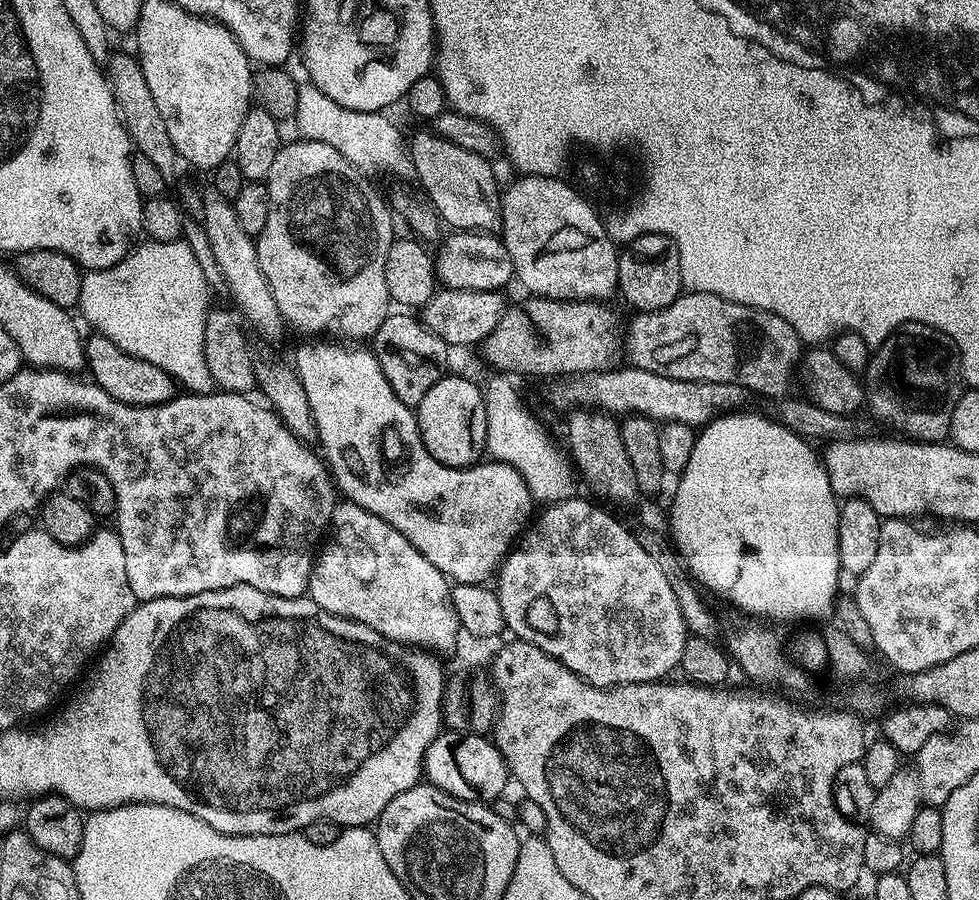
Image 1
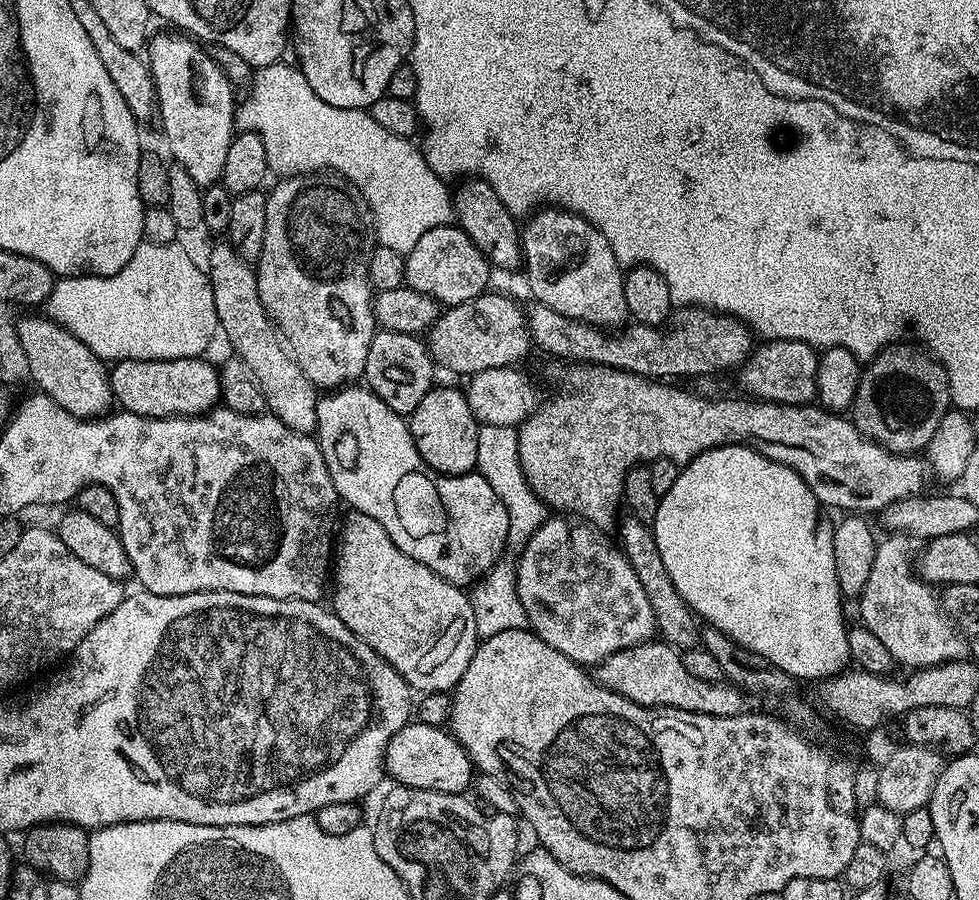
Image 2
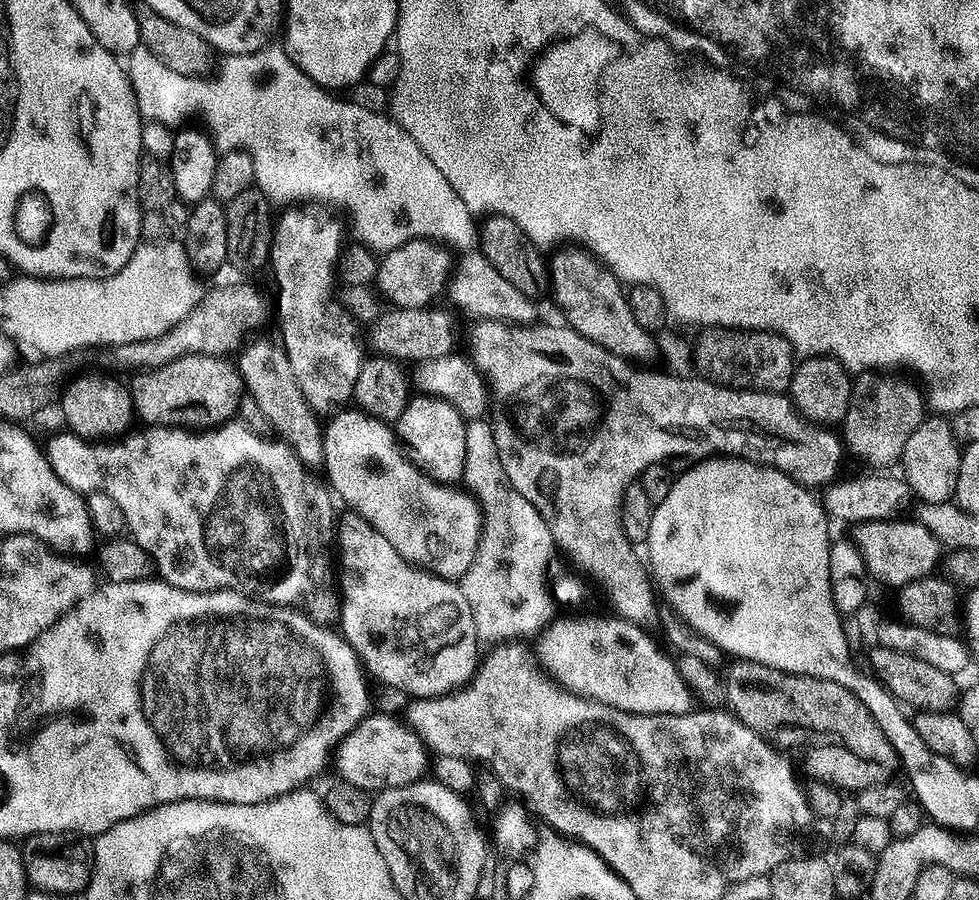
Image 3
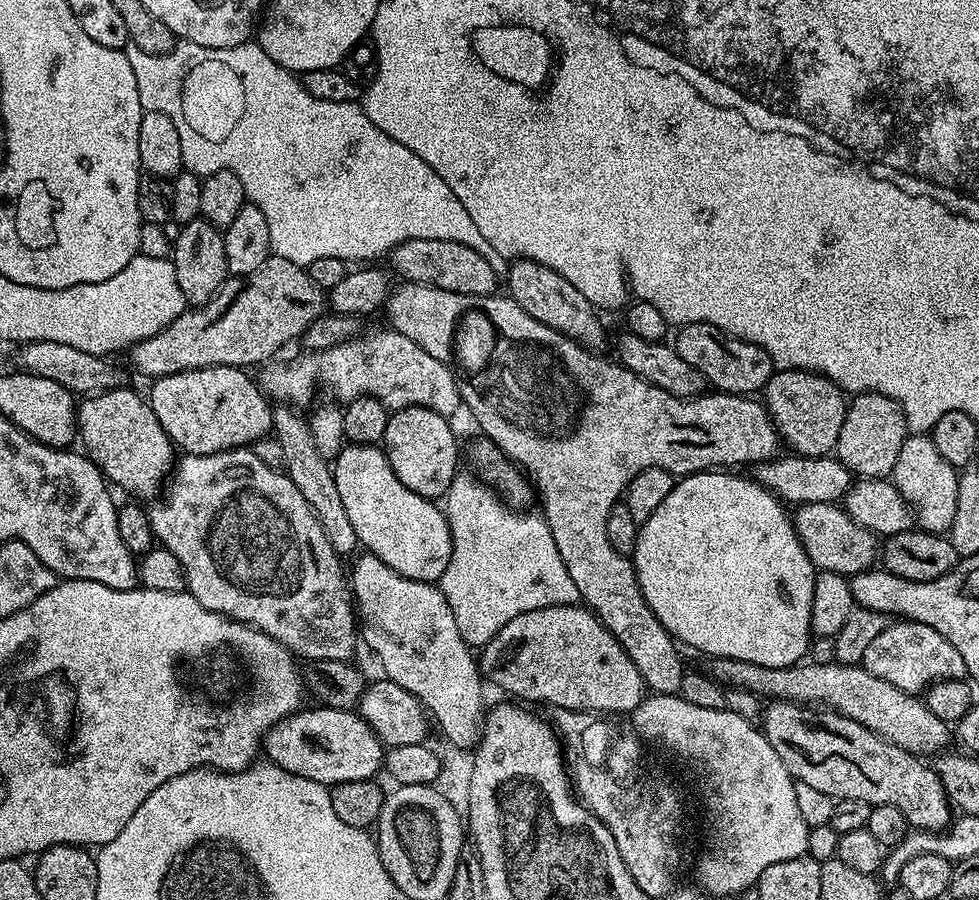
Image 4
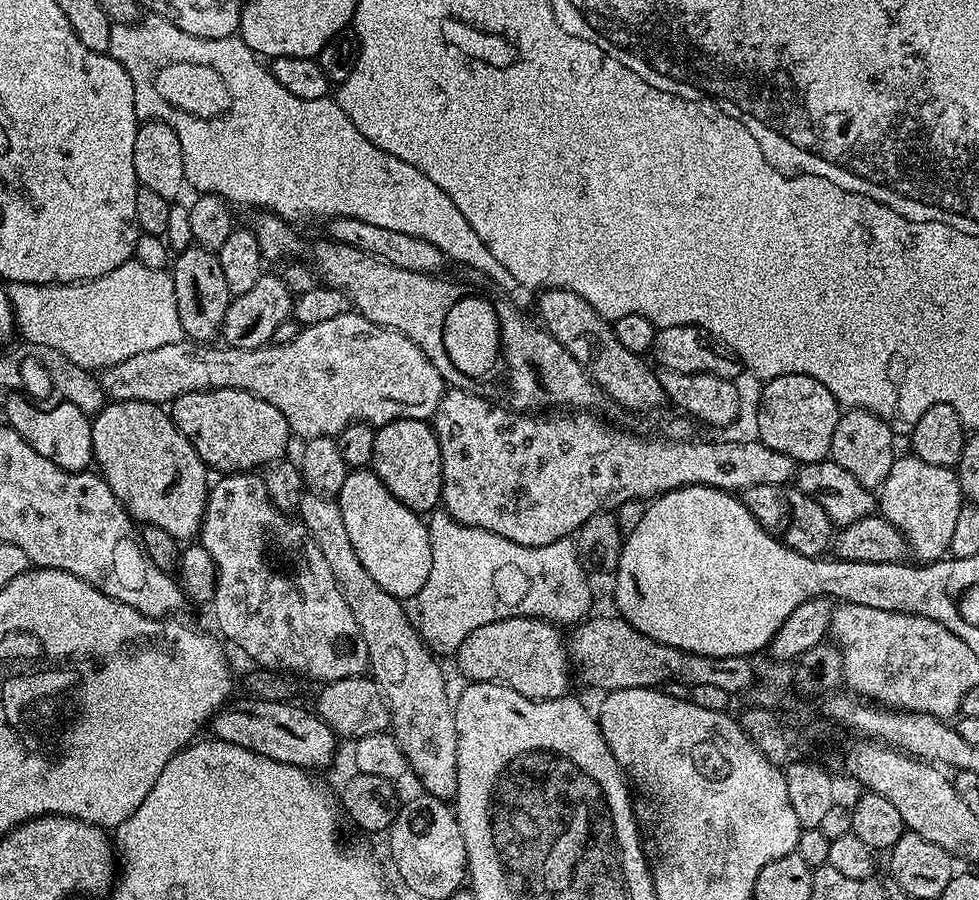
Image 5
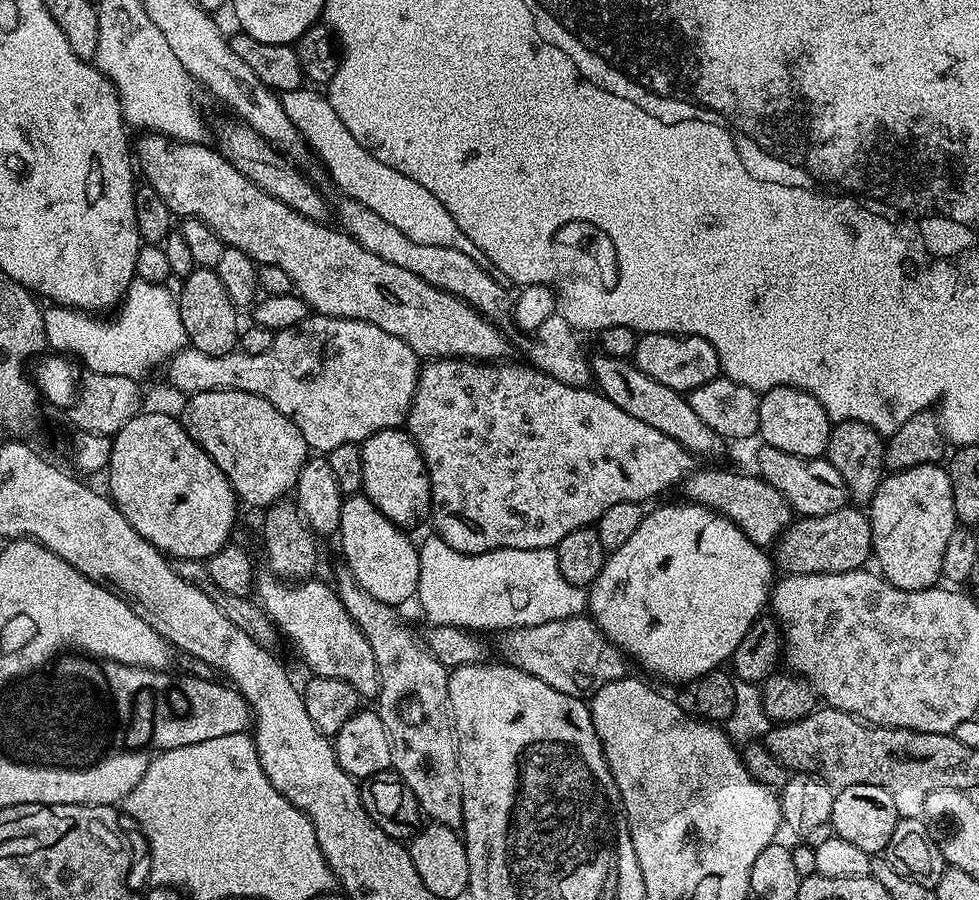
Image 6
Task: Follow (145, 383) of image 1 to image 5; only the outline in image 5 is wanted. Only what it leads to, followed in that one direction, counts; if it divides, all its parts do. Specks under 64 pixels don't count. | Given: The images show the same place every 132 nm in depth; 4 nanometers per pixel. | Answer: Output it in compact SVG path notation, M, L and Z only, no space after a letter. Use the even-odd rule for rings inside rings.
M211 388L205 392L187 392L172 401L170 415L180 433L192 443L194 450L203 458L209 469L216 471L217 468L217 473L220 474L260 470L273 464L275 460L281 459L287 453L284 451L288 448L290 429L286 418L282 418L282 413L274 410L274 406L270 406L270 402L266 402L246 390Z

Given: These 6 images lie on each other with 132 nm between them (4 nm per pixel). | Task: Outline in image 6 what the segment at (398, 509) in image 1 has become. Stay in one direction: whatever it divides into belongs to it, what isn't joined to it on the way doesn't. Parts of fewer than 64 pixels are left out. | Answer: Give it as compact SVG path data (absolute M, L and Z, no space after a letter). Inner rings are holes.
M357 494L345 499L340 511L340 531L338 533L340 548L344 551L345 561L343 560L343 563L362 586L362 590L366 590L366 594L374 594L374 598L378 598L378 602L401 606L400 604L404 604L408 599L416 596L418 574L420 573L420 549L414 540L412 544L412 540L408 536L411 535L394 522L390 522L390 518L386 518L386 514L382 514L382 510L378 510L378 506L374 506L374 502L370 502L367 496Z

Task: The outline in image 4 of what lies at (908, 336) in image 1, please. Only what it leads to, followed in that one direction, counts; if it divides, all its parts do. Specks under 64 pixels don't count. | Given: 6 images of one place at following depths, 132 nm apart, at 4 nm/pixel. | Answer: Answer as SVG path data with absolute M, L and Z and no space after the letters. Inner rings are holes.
M862 392L847 401L842 434L838 434L834 456L847 466L853 477L883 480L891 477L902 442L909 434L906 414L894 398L886 398L886 394L877 392Z

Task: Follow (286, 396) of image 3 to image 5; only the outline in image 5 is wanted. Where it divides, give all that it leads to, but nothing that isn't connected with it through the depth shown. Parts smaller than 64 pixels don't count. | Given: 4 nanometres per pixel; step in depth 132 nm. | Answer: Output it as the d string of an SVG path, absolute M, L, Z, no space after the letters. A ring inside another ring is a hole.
M305 491L300 497L298 516L318 550L322 550L326 566L330 566L330 574L334 574L334 582L338 582L338 590L342 590L342 598L346 598L354 622L358 622L358 630L362 630L362 638L368 647L371 679L380 687L388 704L390 731L402 754L406 754L411 775L416 775L427 795L451 801L458 790L456 710L453 697L448 697L448 684L433 649L424 643L417 625L408 621L405 605L395 596L386 594L386 590L382 590L362 567L362 561L354 554L354 545L350 543L342 510L333 497Z

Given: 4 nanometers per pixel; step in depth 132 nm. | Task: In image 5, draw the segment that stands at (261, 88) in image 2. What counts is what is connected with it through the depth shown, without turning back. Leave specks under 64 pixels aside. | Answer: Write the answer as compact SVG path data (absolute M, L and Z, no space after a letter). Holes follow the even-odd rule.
M148 14L134 24L113 24L107 53L130 74L130 82L134 82L137 121L160 120L173 128L182 146L185 181L193 184L197 193L214 192L236 206L253 204L253 209L275 212L285 222L296 222L292 220L299 216L348 217L386 226L386 230L414 234L414 238L424 238L438 246L449 261L457 260L477 268L504 292L521 287L518 278L474 234L470 222L462 218L446 190L434 186L410 162L378 150L341 108L260 108L260 80L244 80L244 56L236 56L232 36L203 40L178 30L166 18Z

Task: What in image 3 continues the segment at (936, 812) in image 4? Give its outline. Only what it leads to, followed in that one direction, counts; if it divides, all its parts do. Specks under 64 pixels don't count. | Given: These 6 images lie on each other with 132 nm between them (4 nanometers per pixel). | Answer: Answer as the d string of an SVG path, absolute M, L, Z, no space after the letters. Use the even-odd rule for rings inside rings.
M736 660L729 663L726 672L727 707L736 719L742 721L750 730L754 730L767 740L773 748L787 754L801 769L805 768L813 780L821 780L833 788L847 790L852 794L866 786L887 784L898 772L898 757L886 734L878 730L878 722L866 710L864 701L846 686L838 686L838 682L830 682L822 678L810 678L802 674L790 674L782 670L774 670L770 666L755 664L749 660Z

